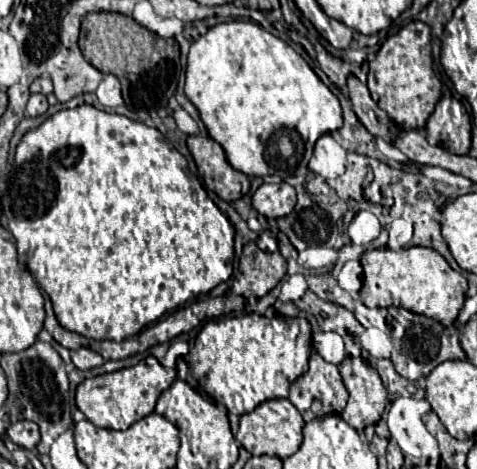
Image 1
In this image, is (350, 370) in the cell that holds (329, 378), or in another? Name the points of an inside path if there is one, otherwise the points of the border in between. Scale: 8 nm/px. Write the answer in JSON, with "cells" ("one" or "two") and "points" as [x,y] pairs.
{"cells":"two","points":[[338,365],[339,372],[341,373],[342,380],[345,383],[348,392],[348,402],[343,412],[341,412],[341,415]]}

